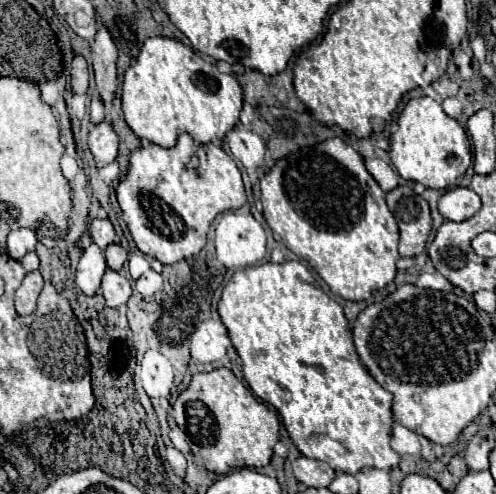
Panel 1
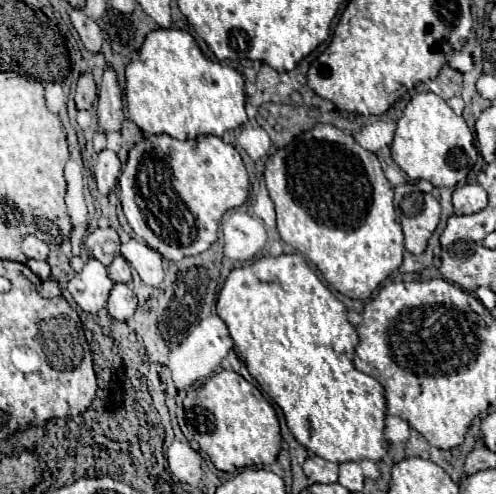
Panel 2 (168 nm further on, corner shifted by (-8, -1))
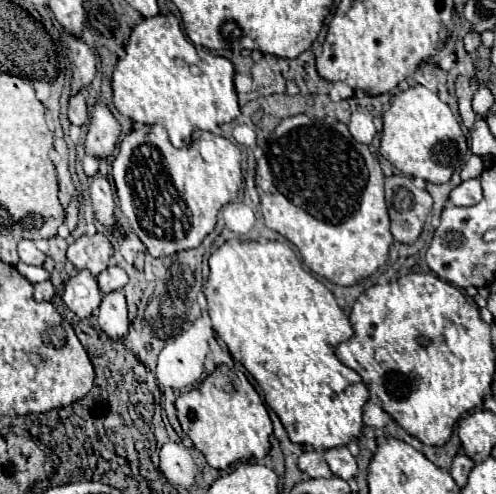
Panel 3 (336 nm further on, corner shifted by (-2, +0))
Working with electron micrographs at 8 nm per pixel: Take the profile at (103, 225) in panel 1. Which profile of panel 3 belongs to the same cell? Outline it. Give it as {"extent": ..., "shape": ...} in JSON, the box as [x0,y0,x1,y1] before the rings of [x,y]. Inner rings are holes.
{"extent":[66,232,112,276],"shape":[[[102,232],[94,236],[84,234],[72,246],[68,246],[66,256],[78,270],[88,268],[94,276],[98,276],[112,258],[112,244],[110,238]]]}

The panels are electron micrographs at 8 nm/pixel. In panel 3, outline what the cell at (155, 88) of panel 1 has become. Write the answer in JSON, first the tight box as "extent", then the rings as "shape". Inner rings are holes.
{"extent":[112,14,240,148],"shape":[[[172,14],[146,18],[134,26],[126,56],[118,60],[112,74],[112,90],[122,116],[138,124],[164,126],[176,148],[188,146],[196,130],[216,130],[240,116],[232,62],[210,52],[200,56]]]}

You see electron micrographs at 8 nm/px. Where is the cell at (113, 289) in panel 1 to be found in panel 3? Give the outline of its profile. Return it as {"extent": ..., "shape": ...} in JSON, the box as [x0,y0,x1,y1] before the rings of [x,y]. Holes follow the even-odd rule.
{"extent":[98,290,128,338],"shape":[[[114,290],[102,298],[98,324],[110,338],[122,338],[128,332],[128,310],[122,290]]]}

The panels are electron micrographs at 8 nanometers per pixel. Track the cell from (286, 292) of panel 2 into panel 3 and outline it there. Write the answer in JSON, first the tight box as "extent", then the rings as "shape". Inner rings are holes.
{"extent":[204,240,368,452],"shape":[[[230,240],[226,244],[222,244],[212,256],[210,256],[210,276],[204,284],[204,294],[208,298],[208,312],[210,312],[210,318],[212,318],[212,326],[216,330],[216,334],[224,340],[224,344],[228,346],[232,358],[236,362],[240,362],[252,376],[254,380],[258,382],[262,394],[264,394],[264,400],[266,404],[278,414],[284,430],[288,432],[290,440],[296,442],[296,444],[302,444],[302,446],[312,446],[314,450],[320,450],[320,452],[326,452],[330,448],[340,448],[340,446],[348,446],[352,440],[358,440],[360,434],[362,434],[362,428],[364,428],[364,406],[368,402],[368,390],[362,382],[362,378],[346,368],[338,358],[336,358],[336,346],[340,342],[346,342],[352,338],[352,326],[350,326],[350,320],[346,318],[346,314],[340,310],[340,306],[336,304],[336,298],[334,294],[318,280],[314,278],[304,266],[302,262],[298,260],[298,256],[294,254],[294,250],[284,244],[284,242],[236,242],[236,240]]]}

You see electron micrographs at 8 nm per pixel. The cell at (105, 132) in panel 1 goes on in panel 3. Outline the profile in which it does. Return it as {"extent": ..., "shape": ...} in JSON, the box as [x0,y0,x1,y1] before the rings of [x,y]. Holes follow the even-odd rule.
{"extent":[90,172,118,230],"shape":[[[98,172],[92,176],[92,186],[90,186],[90,200],[94,204],[96,210],[96,218],[106,224],[108,228],[116,230],[118,228],[118,220],[114,216],[114,194],[110,188],[108,178]]]}

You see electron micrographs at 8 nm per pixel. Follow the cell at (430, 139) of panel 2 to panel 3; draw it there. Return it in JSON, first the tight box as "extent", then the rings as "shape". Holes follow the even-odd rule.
{"extent":[380,84,470,184],"shape":[[[420,84],[396,94],[382,120],[384,130],[380,136],[380,154],[404,176],[444,184],[450,182],[452,174],[458,172],[470,158],[466,138],[448,104]]]}

